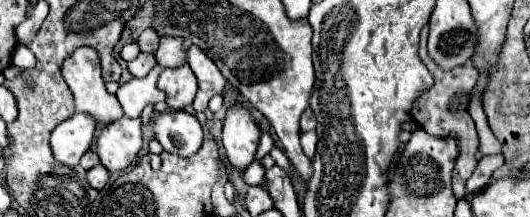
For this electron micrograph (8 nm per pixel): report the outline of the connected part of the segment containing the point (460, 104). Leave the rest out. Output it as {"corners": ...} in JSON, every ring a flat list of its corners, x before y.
{"corners":[[426,24,420,35,419,57,426,65,430,73,434,77,434,86,430,90,426,90,422,96,418,96,418,100,412,106,412,120,426,132,430,132,432,136,448,136,448,134,456,134,456,138,460,140,460,160,454,166,454,174,452,174,452,186,454,186,454,194,456,198,464,198,466,196,466,180,470,178,470,174,476,168,476,150,478,150,478,134,476,134,476,126,474,120,468,114,466,108,466,98,470,94,470,90,476,86,480,72,474,66,462,66,462,68,454,68,450,72,442,72,436,70,436,66,432,64,432,60,428,58,427,40,429,34,429,25]]}

